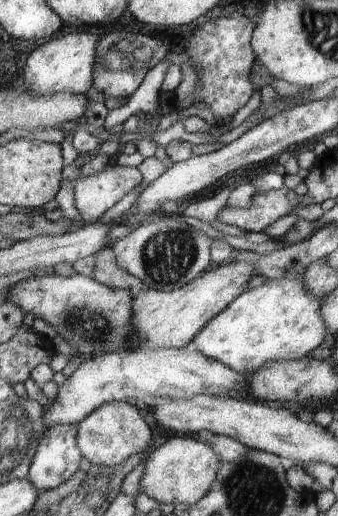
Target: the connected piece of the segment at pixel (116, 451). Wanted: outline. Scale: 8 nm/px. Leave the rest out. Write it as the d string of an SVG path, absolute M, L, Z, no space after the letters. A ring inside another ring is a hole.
M113 401L95 409L85 420L77 424L78 447L83 453L83 458L92 465L105 465L105 467L115 467L123 465L131 457L145 453L147 443L151 441L151 429L143 421L141 413L137 407L133 407L130 402Z

